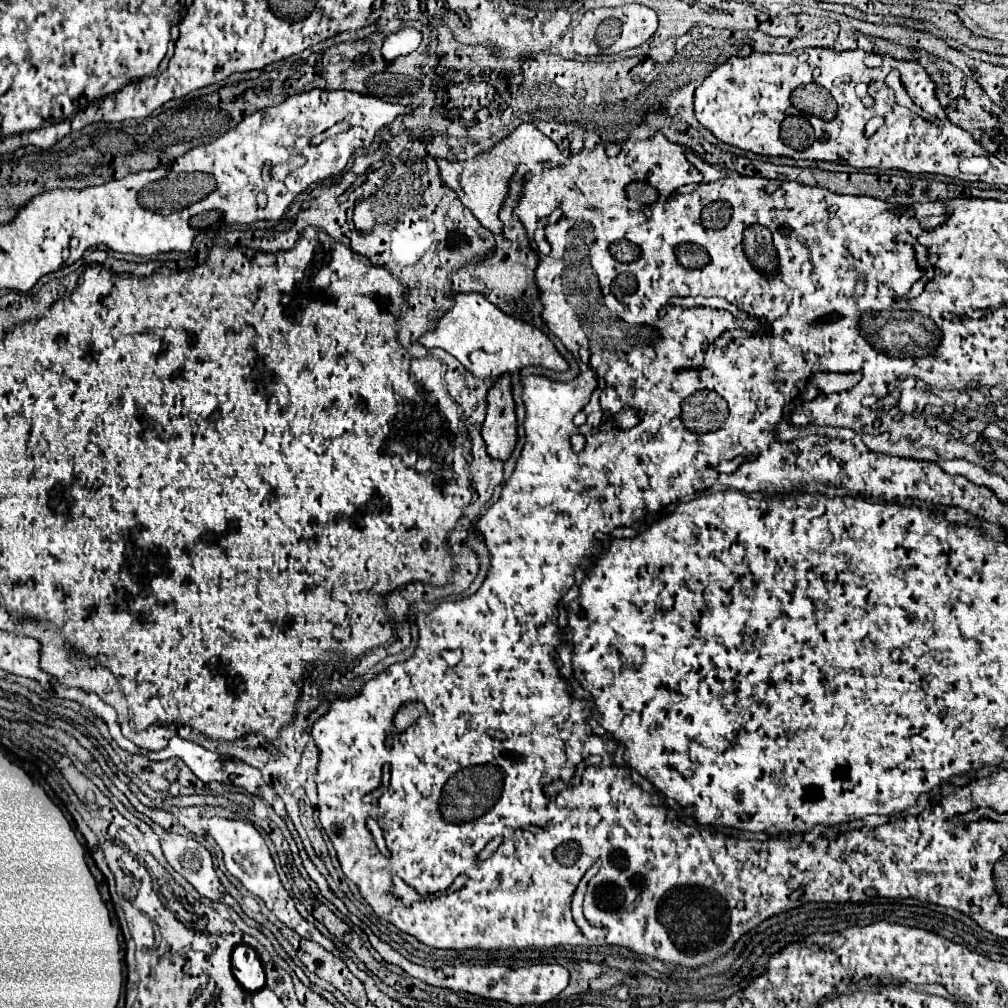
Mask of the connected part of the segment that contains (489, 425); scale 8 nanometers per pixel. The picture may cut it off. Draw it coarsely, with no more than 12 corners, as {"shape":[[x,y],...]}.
{"shape":[[508,373],[488,389],[482,437],[506,461],[516,445]]}

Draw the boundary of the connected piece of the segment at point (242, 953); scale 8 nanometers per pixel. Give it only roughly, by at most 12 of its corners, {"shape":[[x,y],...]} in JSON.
{"shape":[[250,945],[232,951],[238,983],[256,991],[264,987],[262,961]]}

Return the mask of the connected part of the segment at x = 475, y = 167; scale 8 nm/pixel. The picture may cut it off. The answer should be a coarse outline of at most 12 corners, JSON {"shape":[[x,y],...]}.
{"shape":[[520,123],[468,161],[436,159],[440,179],[486,229],[518,165],[550,161],[558,147]]}

